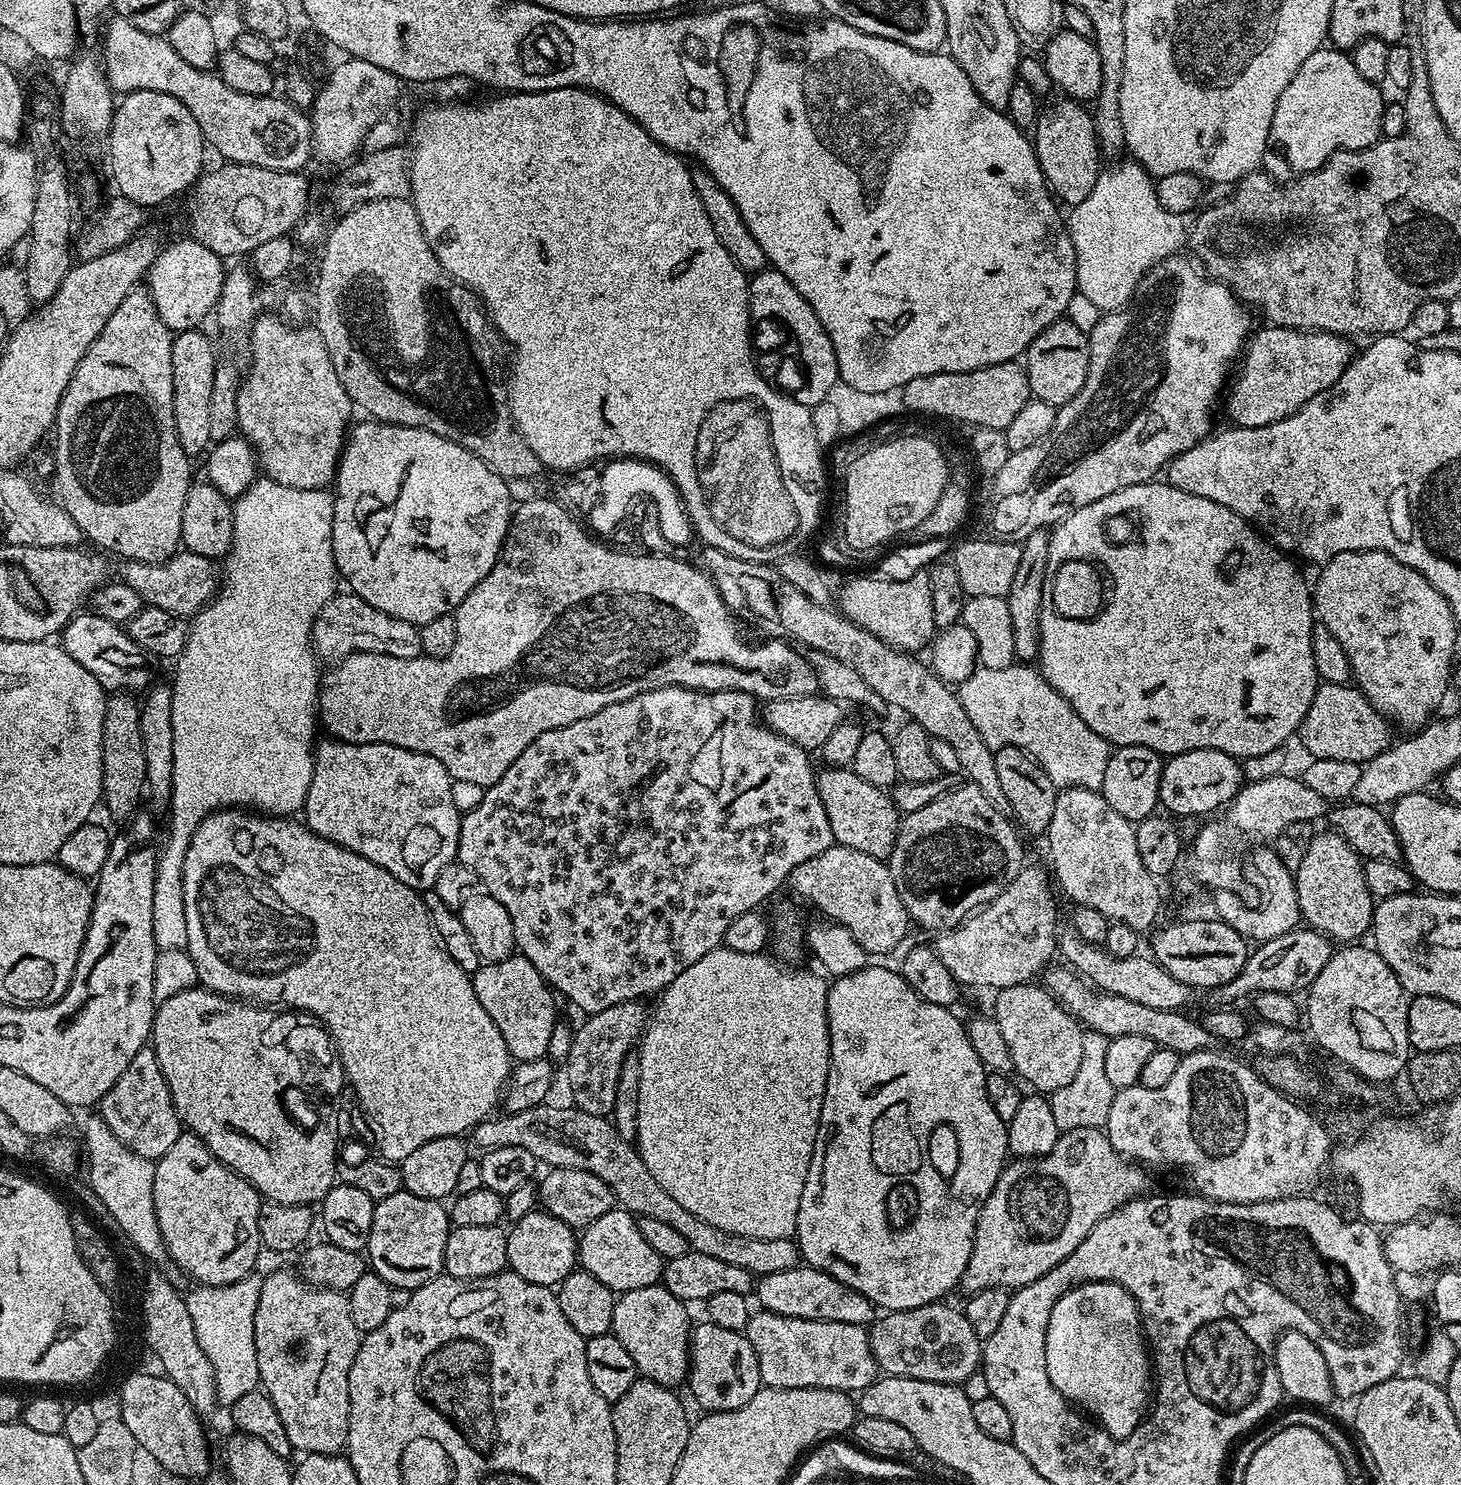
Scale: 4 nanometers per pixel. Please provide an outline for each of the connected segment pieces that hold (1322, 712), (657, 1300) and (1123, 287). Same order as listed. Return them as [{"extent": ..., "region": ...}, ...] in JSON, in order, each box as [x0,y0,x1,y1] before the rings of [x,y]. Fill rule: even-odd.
[{"extent":[1298,683,1394,765],"region":[[[1321,683],[1314,694],[1314,702],[1310,702],[1310,710],[1306,710],[1306,718],[1300,723],[1298,741],[1309,753],[1311,759],[1338,758],[1341,762],[1354,762],[1365,765],[1368,760],[1382,754],[1393,743],[1394,737],[1390,729],[1388,717],[1381,714],[1373,704],[1368,701],[1363,692],[1351,683],[1325,684]]]},{"extent":[611,1284,690,1390],"region":[[[660,1284],[617,1295],[611,1335],[626,1346],[630,1358],[634,1358],[637,1373],[643,1379],[653,1380],[673,1390],[687,1381],[690,1351],[688,1308],[685,1301],[674,1298],[674,1294]]]},{"extent":[1066,159,1186,314],"region":[[[1124,159],[1116,162],[1121,164],[1116,164],[1113,168],[1105,167],[1098,182],[1094,182],[1094,190],[1090,190],[1086,202],[1071,205],[1069,212],[1072,213],[1067,213],[1066,216],[1070,242],[1074,242],[1076,255],[1076,291],[1081,297],[1084,295],[1085,302],[1093,304],[1100,314],[1125,308],[1136,293],[1141,278],[1167,256],[1177,255],[1183,249],[1180,247],[1183,244],[1185,247],[1186,244],[1185,217],[1162,210],[1153,177],[1135,160]]]}]

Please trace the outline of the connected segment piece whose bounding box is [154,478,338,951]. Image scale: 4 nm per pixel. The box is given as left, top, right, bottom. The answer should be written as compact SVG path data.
M257 478L240 496L235 497L232 506L232 547L222 560L222 583L218 591L195 616L188 625L188 641L186 646L175 657L176 673L170 679L172 689L172 709L170 710L170 726L174 726L174 782L168 815L168 837L158 848L156 873L154 874L154 942L159 951L187 949L186 938L186 902L184 901L184 883L182 882L182 866L186 862L186 850L192 840L194 830L207 818L208 813L222 808L236 808L253 804L253 809L268 810L273 808L276 814L296 814L303 809L308 791L312 785L312 775L316 769L314 749L317 747L316 728L318 732L318 716L314 709L320 694L321 669L316 669L318 657L312 651L312 627L326 602L337 595L338 573L332 549L332 527L334 526L334 496L331 491L294 490L294 486L282 486L282 482L274 482L267 478Z

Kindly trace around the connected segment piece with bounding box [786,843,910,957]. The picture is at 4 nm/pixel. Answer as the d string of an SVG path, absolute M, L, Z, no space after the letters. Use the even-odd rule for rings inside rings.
M833 843L822 854L810 858L810 862L794 866L786 888L818 911L825 912L823 915L829 921L848 928L862 950L873 957L894 951L910 929L908 911L902 906L902 898L898 898L898 886L894 886L887 863L862 854L862 850L850 850L850 846Z

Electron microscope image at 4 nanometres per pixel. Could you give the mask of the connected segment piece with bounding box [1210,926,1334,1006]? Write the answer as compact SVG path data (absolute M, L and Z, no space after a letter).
M1297 926L1292 931L1282 934L1278 938L1257 943L1248 953L1248 961L1242 970L1230 982L1221 988L1211 989L1212 1004L1216 1006L1232 1006L1235 1000L1255 998L1259 992L1290 992L1293 994L1307 989L1309 984L1322 974L1322 966L1330 962L1334 951L1333 941L1320 932L1307 926Z

